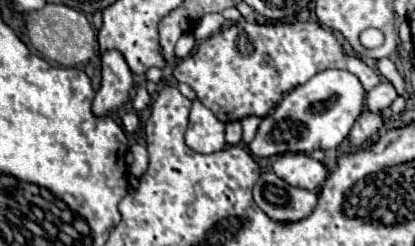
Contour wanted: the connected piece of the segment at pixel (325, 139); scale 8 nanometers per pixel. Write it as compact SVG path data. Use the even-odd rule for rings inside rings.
M327 69L317 73L305 85L295 87L277 105L277 109L261 119L255 139L249 149L257 157L271 157L281 153L313 153L315 149L327 151L335 149L353 127L355 119L361 115L365 103L365 89L361 81L349 71Z

